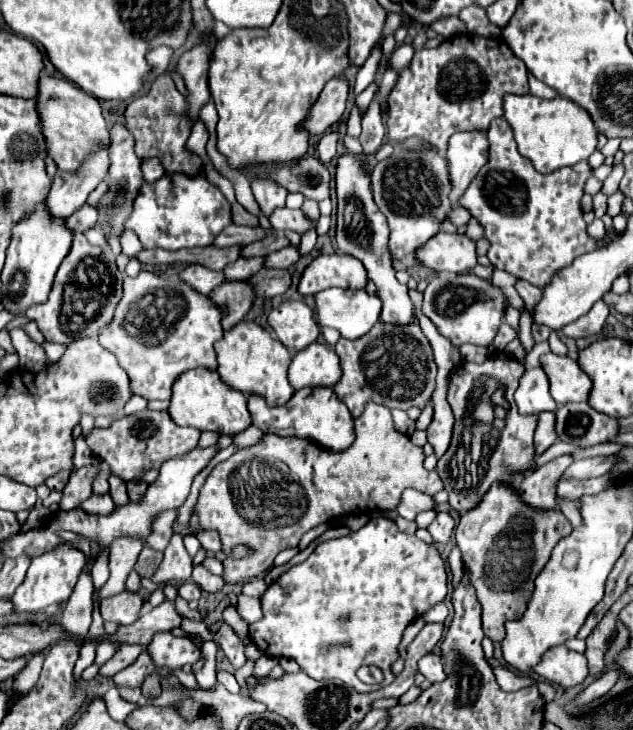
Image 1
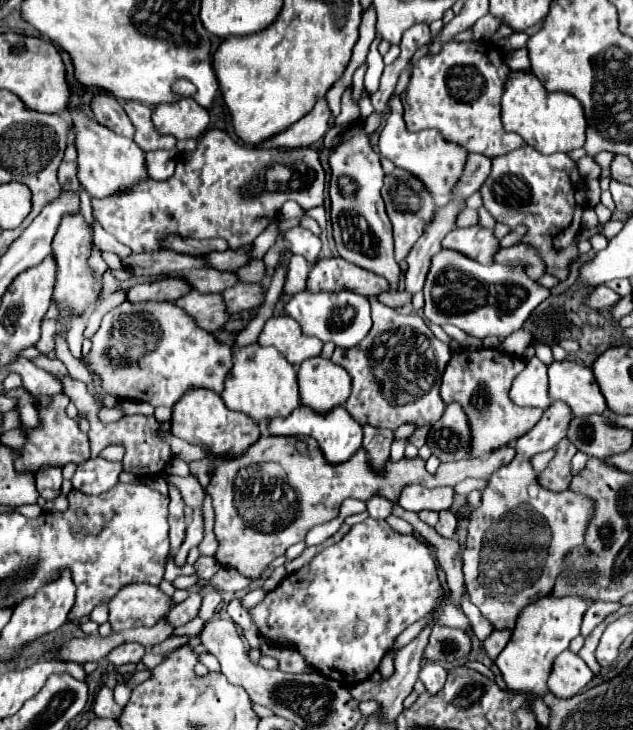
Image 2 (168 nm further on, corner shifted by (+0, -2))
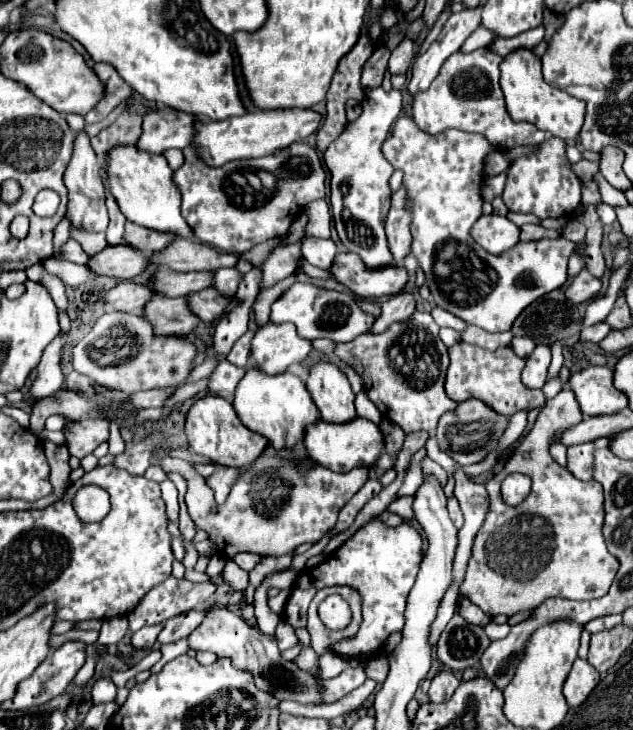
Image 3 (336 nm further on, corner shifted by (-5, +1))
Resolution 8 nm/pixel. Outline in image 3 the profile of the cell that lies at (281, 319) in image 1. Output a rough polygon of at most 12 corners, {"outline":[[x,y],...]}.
{"outline":[[267,323],[251,339],[253,367],[285,373],[311,341],[293,323]]}

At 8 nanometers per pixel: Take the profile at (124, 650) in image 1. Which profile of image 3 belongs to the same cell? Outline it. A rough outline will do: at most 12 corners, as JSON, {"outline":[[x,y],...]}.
{"outline":[[143,627],[131,637],[133,647],[149,649],[161,627]]}

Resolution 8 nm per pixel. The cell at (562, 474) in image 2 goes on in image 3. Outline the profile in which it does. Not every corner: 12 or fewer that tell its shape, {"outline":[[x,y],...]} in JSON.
{"outline":[[593,443],[567,449],[567,469],[593,479]]}

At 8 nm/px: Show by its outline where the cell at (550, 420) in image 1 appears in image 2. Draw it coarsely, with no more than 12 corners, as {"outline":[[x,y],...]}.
{"outline":[[552,402],[470,514],[464,584],[494,630],[554,588],[594,502],[528,458],[572,414]]}

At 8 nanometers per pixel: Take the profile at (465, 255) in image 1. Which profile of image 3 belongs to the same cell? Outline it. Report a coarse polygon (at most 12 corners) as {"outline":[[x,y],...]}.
{"outline":[[481,215],[471,235],[497,255],[519,241],[519,227],[507,217]]}

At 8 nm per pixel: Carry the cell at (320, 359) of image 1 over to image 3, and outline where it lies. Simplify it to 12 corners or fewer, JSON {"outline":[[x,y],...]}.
{"outline":[[333,363],[309,369],[307,391],[327,423],[357,417],[347,375]]}

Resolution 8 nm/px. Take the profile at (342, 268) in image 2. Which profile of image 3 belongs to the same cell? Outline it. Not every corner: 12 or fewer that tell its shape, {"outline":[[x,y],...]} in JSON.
{"outline":[[339,253],[331,273],[365,299],[399,295],[405,267],[369,269],[355,253]]}

